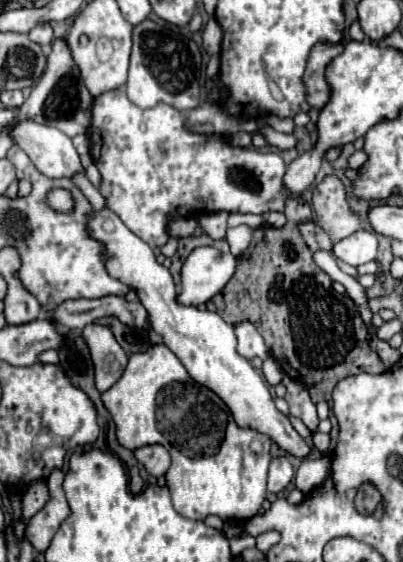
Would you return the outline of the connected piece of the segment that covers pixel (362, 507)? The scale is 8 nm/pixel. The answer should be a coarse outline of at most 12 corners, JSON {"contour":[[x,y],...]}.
{"contour":[[372,485],[360,487],[356,507],[370,515],[380,503],[380,493]]}

